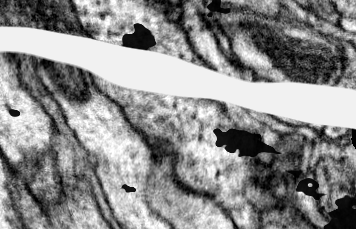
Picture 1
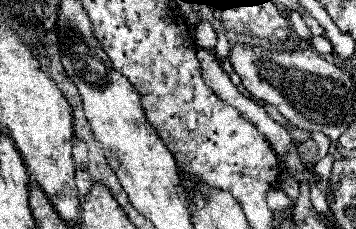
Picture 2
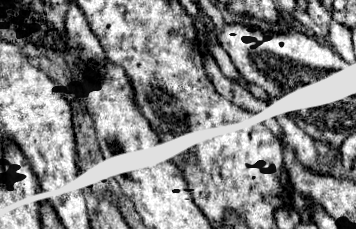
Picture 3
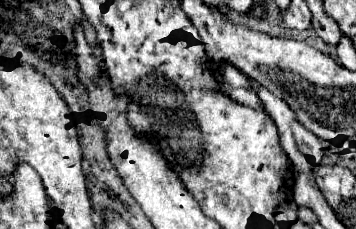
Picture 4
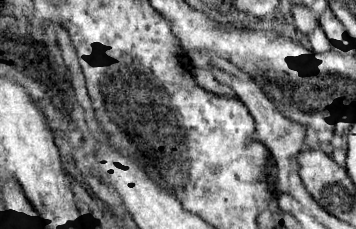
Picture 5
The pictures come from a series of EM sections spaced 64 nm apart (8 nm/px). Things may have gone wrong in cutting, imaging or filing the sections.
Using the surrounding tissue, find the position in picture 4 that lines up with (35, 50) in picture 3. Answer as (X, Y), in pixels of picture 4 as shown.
(36, 52)

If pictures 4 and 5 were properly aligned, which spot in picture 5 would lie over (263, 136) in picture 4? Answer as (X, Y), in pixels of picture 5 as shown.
(239, 126)

